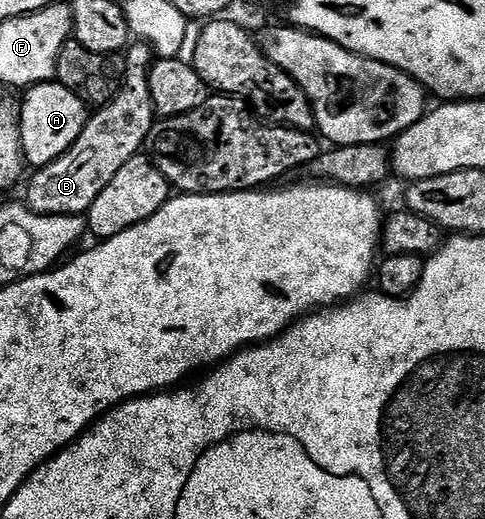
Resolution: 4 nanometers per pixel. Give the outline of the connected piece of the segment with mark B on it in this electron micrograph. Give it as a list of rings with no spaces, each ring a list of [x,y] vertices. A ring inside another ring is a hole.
[[[132,43],[126,49],[125,59],[127,65],[123,82],[111,103],[102,105],[96,111],[99,113],[96,116],[94,113],[88,119],[85,130],[81,130],[81,138],[73,142],[64,156],[38,169],[35,177],[26,181],[25,203],[39,216],[77,216],[87,213],[97,194],[101,194],[101,190],[113,182],[117,170],[121,170],[129,158],[144,151],[143,143],[146,140],[148,143],[157,123],[153,98],[149,94],[149,74],[153,63],[151,45]]]

